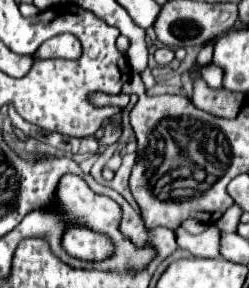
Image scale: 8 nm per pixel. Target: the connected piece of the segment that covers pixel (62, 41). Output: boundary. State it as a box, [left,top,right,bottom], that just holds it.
[36,34,82,60]

